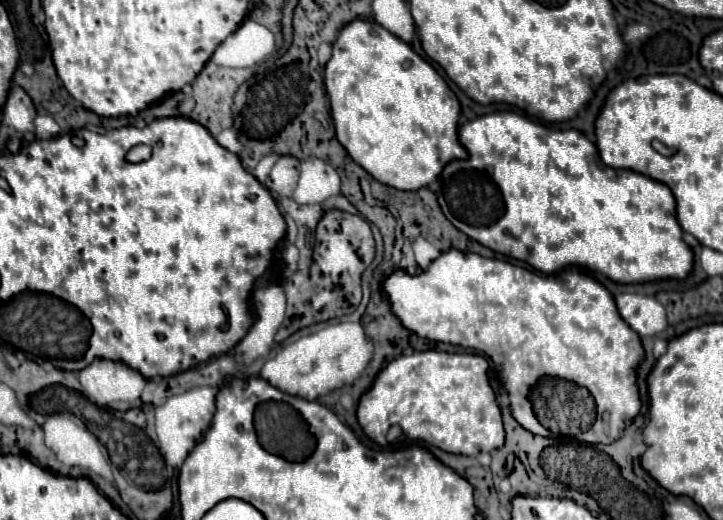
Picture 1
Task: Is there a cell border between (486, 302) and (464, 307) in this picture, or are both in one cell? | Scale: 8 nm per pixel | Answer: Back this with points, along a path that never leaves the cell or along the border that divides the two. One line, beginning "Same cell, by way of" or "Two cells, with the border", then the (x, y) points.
Same cell, by way of (475, 306)

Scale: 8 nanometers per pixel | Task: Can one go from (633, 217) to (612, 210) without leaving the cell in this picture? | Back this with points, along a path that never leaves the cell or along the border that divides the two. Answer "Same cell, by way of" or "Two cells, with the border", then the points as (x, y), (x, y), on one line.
Same cell, by way of (623, 215)

